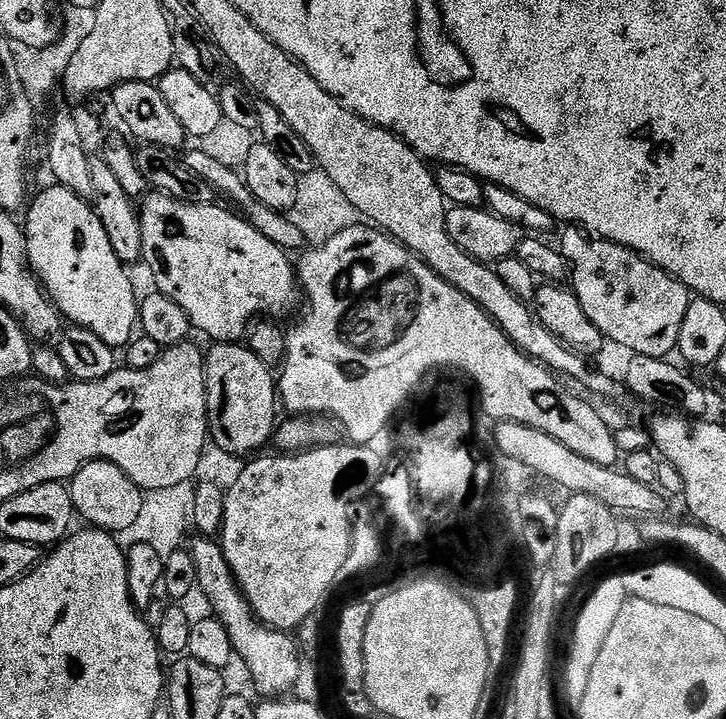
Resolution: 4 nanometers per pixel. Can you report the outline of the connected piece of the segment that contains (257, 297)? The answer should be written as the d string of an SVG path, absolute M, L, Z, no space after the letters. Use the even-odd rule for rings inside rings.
M148 194L143 197L142 203L139 205L140 226L142 228L142 250L144 251L142 260L152 271L152 280L155 287L162 294L166 294L170 298L174 298L174 302L178 302L178 306L182 306L182 310L186 310L186 314L190 318L193 329L197 333L205 332L212 342L240 342L245 339L246 333L250 325L257 318L280 318L276 316L288 316L292 312L292 303L295 302L296 296L298 300L298 272L290 261L289 253L283 252L278 246L274 246L274 242L270 242L270 238L258 234L258 230L254 230L254 226L250 226L250 222L245 220L243 216L235 211L227 212L224 208L219 208L216 202L210 204L187 204L181 200L175 200L163 194Z

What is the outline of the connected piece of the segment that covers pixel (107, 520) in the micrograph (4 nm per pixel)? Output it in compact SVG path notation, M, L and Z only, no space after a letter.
M92 460L89 464L83 464L72 475L67 489L75 515L79 519L81 516L85 525L113 534L124 533L128 527L134 526L141 513L145 495L143 488L139 488L124 471L109 460Z

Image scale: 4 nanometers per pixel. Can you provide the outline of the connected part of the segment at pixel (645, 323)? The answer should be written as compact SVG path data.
M568 226L563 230L564 237L558 241L558 247L563 252L565 261L570 262L570 287L576 293L582 310L586 310L586 318L590 318L590 322L598 326L605 341L612 343L613 340L614 343L621 344L628 354L659 360L671 357L677 351L676 343L682 330L682 318L686 318L690 303L688 287L663 272L648 257L640 256L626 246L609 240L589 238L576 226Z

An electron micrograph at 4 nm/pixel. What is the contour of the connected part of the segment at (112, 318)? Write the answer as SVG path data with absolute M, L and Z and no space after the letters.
M50 184L50 187L31 199L27 212L22 227L27 242L29 268L61 315L67 321L69 319L71 325L90 330L113 348L128 346L139 323L138 295L136 296L134 284L127 274L129 271L111 249L110 238L91 203L66 187Z

